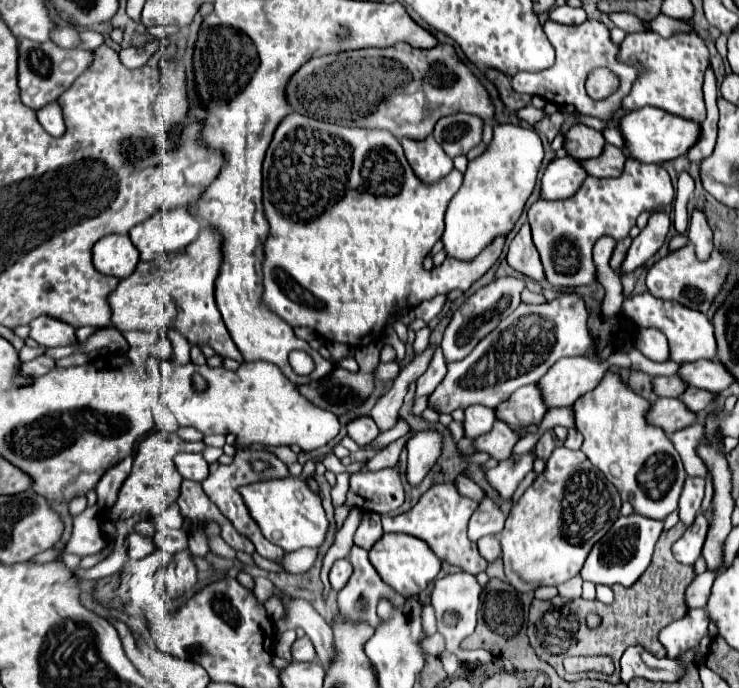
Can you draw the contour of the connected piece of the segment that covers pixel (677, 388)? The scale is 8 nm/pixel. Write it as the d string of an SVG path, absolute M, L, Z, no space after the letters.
M657 376L653 380L655 392L659 396L669 396L669 398L679 398L687 390L687 382L677 376Z

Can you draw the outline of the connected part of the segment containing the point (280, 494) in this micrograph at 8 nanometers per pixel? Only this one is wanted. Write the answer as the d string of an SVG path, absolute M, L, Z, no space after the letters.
M325 454L307 460L303 464L301 476L289 476L285 480L267 480L241 488L243 500L247 502L251 516L255 516L255 522L259 524L263 536L287 552L295 552L305 546L321 546L325 542L329 520L321 506L321 498L307 488L307 478L315 472L317 462L323 462L323 458Z

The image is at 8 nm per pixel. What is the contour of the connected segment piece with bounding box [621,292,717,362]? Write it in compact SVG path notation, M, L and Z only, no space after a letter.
M645 292L645 294L637 294L629 300L625 300L621 312L627 318L631 318L639 328L641 326L659 328L669 340L669 352L671 352L669 358L675 362L695 362L701 358L713 360L717 354L713 326L711 326L709 318L699 310L691 310L691 308L687 308L675 300L661 300L649 292Z

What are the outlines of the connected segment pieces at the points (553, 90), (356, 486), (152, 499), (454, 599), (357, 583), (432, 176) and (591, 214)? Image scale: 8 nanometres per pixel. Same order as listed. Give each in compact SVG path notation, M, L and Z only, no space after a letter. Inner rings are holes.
M545 20L543 30L555 48L555 54L557 54L555 64L543 72L519 72L519 74L515 74L511 78L513 90L521 92L521 94L541 96L557 106L573 104L573 106L577 106L577 110L581 114L587 114L587 116L595 116L595 118L603 118L603 120L613 118L613 114L619 112L619 102L627 96L627 90L631 90L631 82L637 78L637 70L617 62L617 46L611 42L609 30L605 28L605 24L601 24L597 20L587 20L579 26L565 26L565 24L557 24L553 20ZM595 68L609 68L619 78L619 88L609 98L605 98L601 102L593 100L585 90L587 76Z
M397 466L379 472L355 474L351 476L347 502L335 508L335 520L337 526L341 526L349 514L349 506L357 506L359 510L367 512L375 510L377 514L389 514L397 510L401 504L403 504L403 484Z
M155 432L151 436L147 436L139 448L137 454L133 458L133 468L131 474L125 478L123 486L119 488L117 494L117 502L109 508L103 508L97 514L99 526L101 526L101 536L107 542L107 546L93 556L85 556L81 558L79 566L83 569L89 569L101 560L105 560L117 546L119 552L125 552L127 546L127 538L133 532L133 526L141 520L139 516L149 516L149 512L163 512L171 502L177 500L179 496L179 486L181 486L181 476L173 464L175 454L179 452L203 452L205 444L203 442L185 442L181 440L177 434L165 434L165 432Z
M455 572L435 580L435 588L431 592L431 606L435 608L437 616L437 632L443 634L447 650L457 650L461 640L473 634L477 624L481 590L483 588L469 572ZM445 610L455 610L455 614L459 616L459 622L453 628L441 622Z
M353 546L353 550L349 553L350 562L353 564L353 576L351 580L347 582L347 586L337 594L337 606L339 606L339 614L345 616L347 620L351 622L367 622L369 626L377 628L383 620L379 618L377 614L377 604L379 600L389 600L395 608L401 608L405 604L405 596L401 596L399 592L395 592L391 586L387 586L381 576L377 574L377 570L373 568L371 560L369 560L369 554L367 550L359 548L359 546Z
M427 136L423 140L403 138L401 146L405 150L405 156L413 172L425 184L437 182L439 178L449 174L449 170L453 168L453 160L441 150L441 146L435 142L433 136Z
M635 158L625 162L625 170L619 178L589 176L571 198L539 198L529 208L529 224L547 274L547 282L551 286L583 286L595 282L595 266L591 260L593 244L603 236L623 240L629 236L629 230L635 226L641 212L659 212L671 206L673 200L675 190L665 168L659 164L643 164Z

